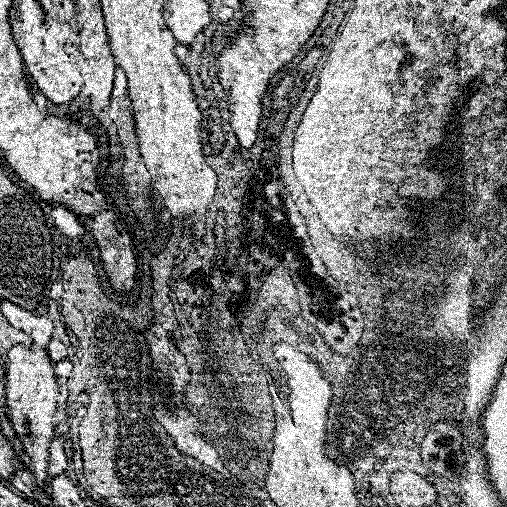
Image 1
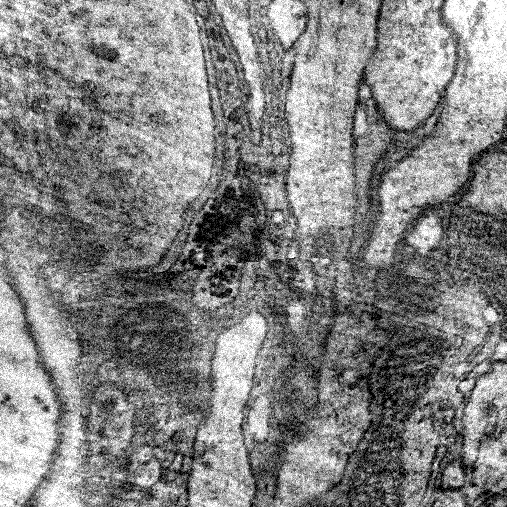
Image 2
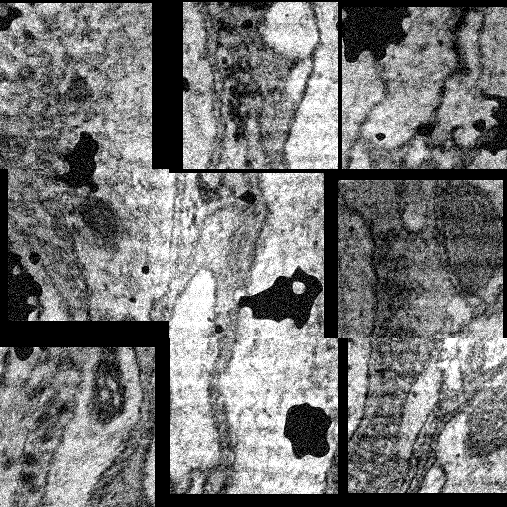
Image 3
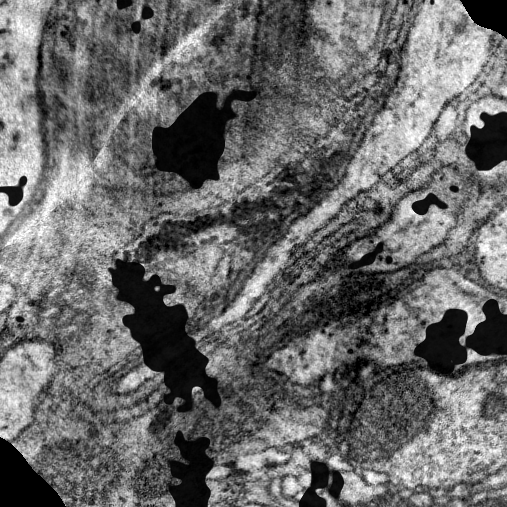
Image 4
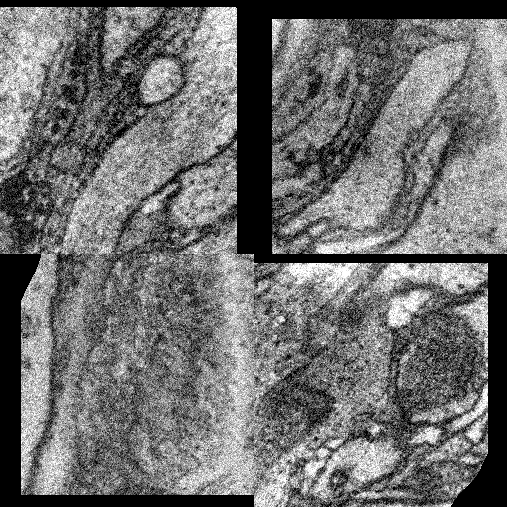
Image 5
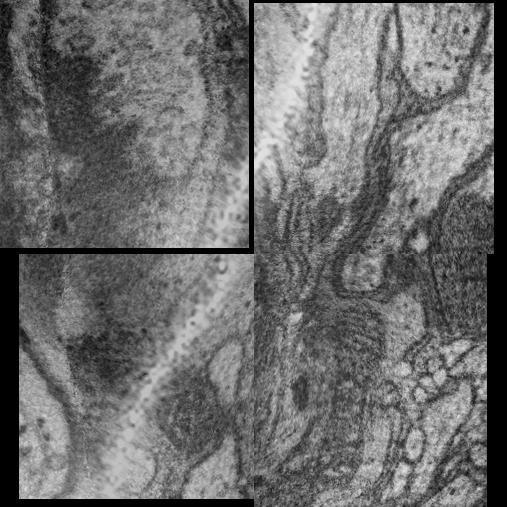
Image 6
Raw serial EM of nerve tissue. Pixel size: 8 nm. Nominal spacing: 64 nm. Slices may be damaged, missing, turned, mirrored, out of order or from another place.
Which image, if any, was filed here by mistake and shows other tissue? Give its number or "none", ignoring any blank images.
none

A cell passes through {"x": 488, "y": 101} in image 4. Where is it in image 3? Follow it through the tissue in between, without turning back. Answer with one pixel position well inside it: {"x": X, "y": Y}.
{"x": 288, "y": 30}

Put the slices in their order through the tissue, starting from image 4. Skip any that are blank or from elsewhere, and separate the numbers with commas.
4, 6, 1, 2, 5, 3

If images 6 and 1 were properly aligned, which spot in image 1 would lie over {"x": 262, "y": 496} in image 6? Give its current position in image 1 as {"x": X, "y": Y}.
{"x": 228, "y": 482}

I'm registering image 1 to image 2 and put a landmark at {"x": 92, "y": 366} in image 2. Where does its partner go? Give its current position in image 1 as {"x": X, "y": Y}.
{"x": 456, "y": 390}

